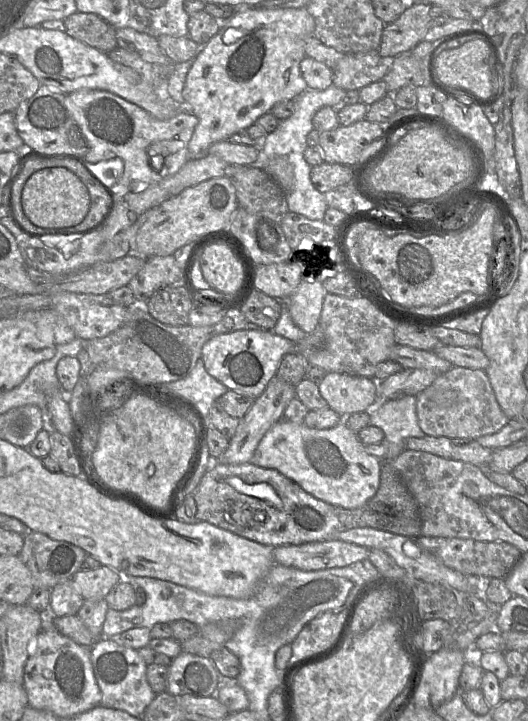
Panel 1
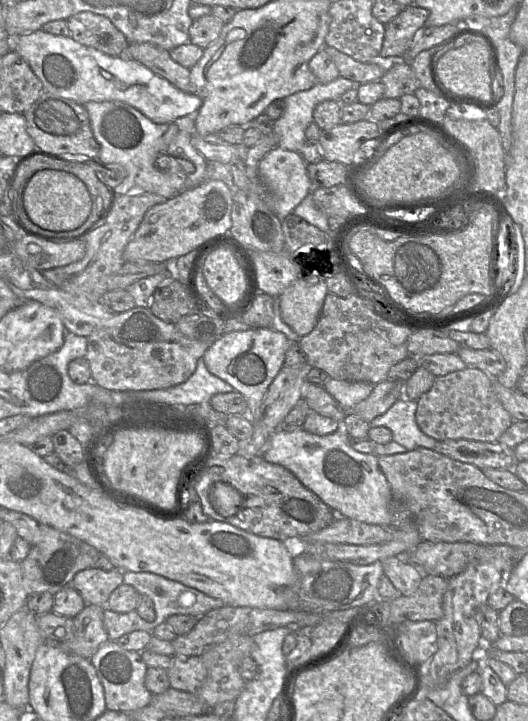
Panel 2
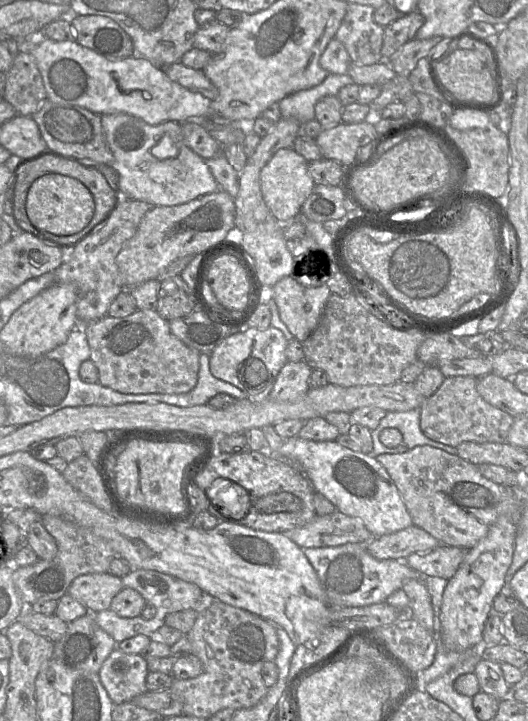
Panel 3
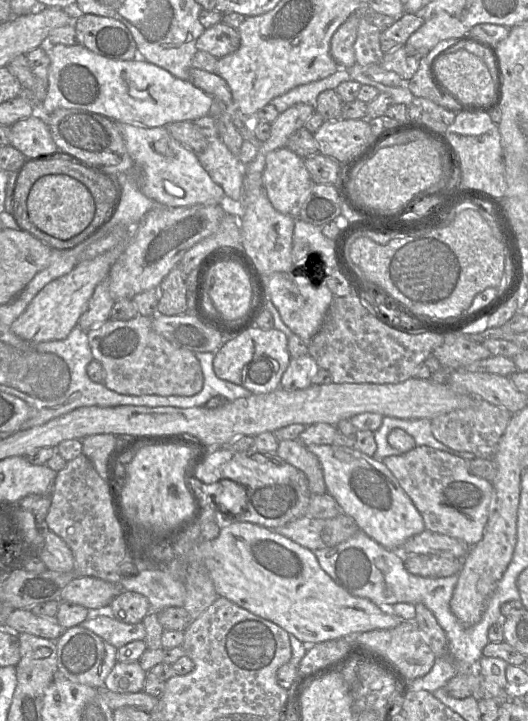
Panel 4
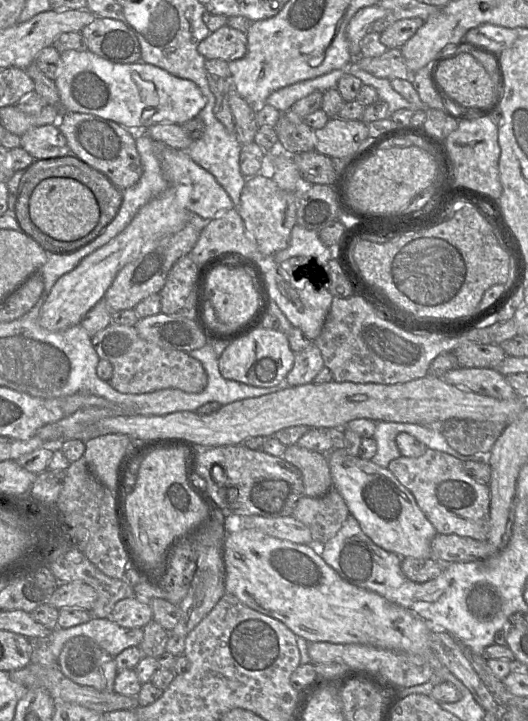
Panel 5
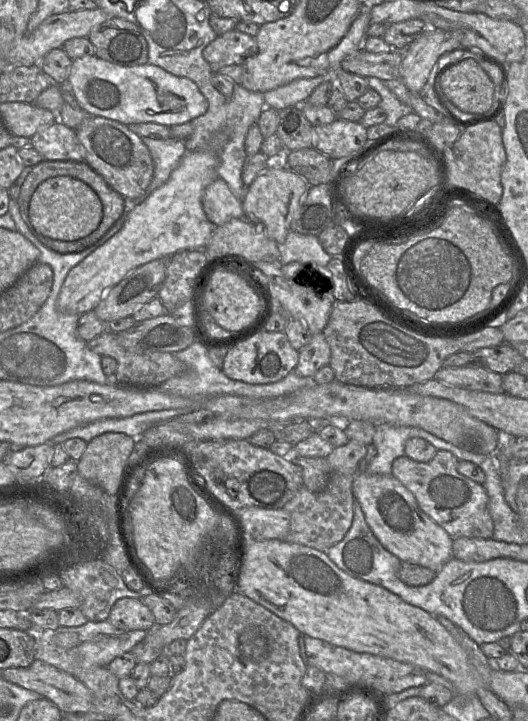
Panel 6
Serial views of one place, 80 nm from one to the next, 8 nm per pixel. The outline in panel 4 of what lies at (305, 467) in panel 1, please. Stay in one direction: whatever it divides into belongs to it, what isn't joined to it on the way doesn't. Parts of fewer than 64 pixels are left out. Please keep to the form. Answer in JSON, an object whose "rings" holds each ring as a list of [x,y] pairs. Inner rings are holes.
{"rings":[[[305,445],[319,459],[323,471],[326,493],[332,496],[344,514],[352,517],[361,531],[388,550],[400,548],[409,538],[426,528],[419,511],[402,489],[397,479],[382,463],[356,450],[335,445]]]}

